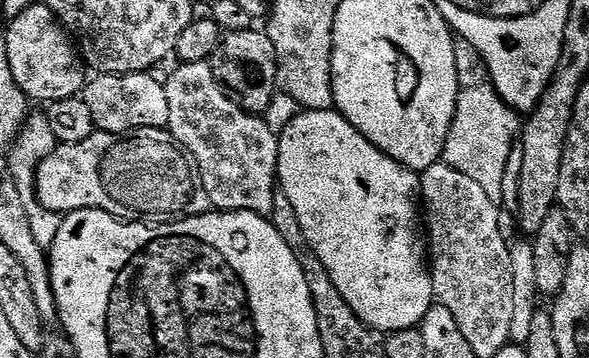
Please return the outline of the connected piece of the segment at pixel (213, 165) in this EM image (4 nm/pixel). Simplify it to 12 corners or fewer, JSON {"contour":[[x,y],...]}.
{"contour":[[210,63],[165,80],[166,131],[218,211],[270,217],[278,135]]}

